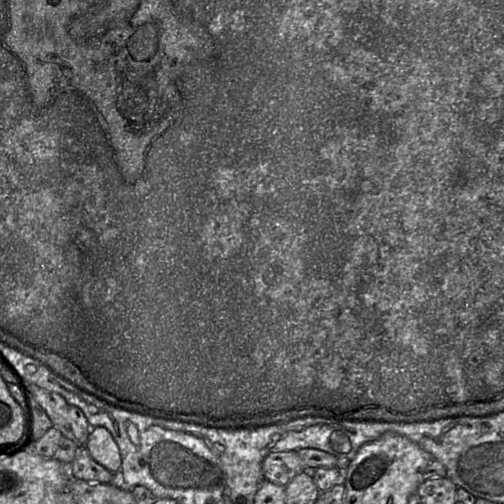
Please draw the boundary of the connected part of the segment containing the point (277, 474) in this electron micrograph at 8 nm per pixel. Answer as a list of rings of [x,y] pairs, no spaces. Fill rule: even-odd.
[[[297,451],[274,452],[263,461],[265,480],[285,487],[296,475],[309,471]]]

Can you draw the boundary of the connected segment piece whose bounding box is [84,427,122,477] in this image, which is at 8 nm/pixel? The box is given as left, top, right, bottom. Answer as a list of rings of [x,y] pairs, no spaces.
[[[91,427],[85,443],[91,457],[118,477],[121,468],[121,455],[111,433],[104,427]]]

